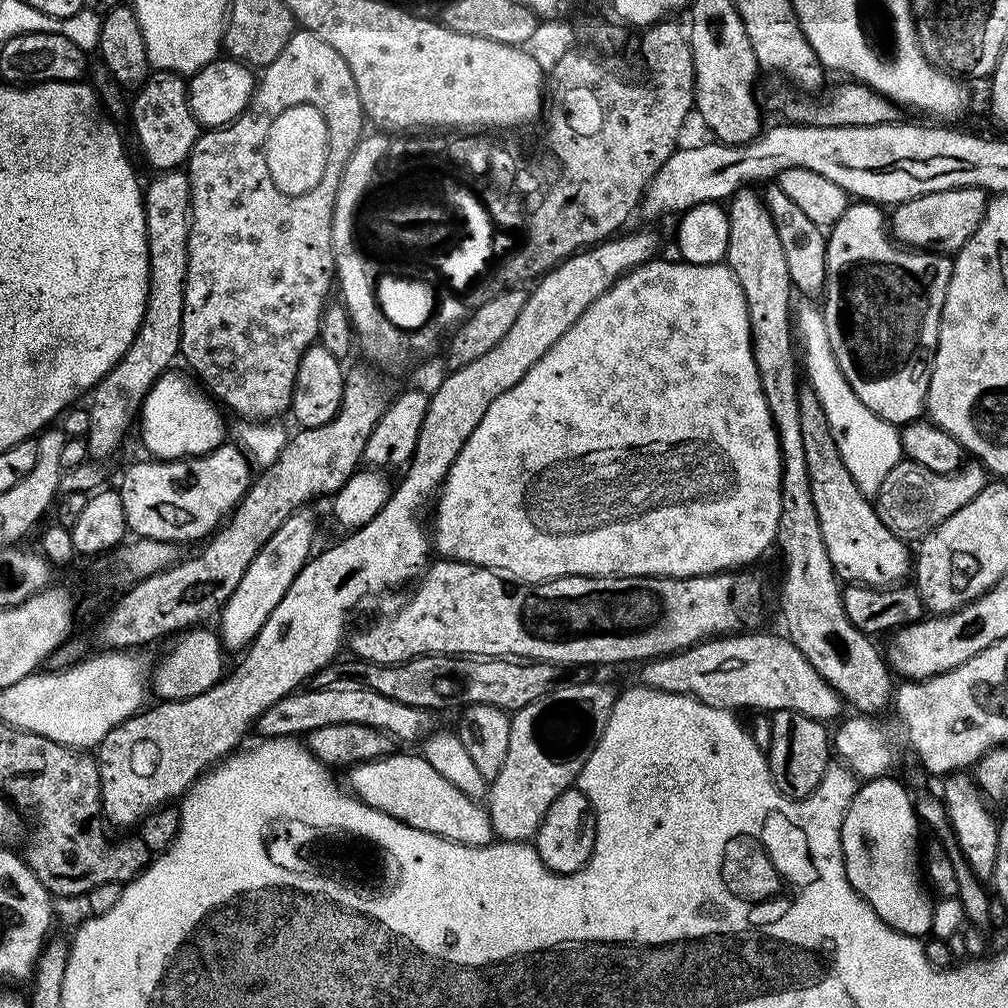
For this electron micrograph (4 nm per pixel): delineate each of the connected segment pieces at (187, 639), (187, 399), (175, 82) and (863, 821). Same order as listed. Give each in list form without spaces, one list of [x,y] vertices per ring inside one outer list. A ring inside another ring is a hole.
[[[197,626],[191,630],[184,630],[175,637],[176,640],[168,648],[168,653],[156,664],[156,669],[150,672],[150,688],[157,692],[161,701],[185,700],[194,698],[214,685],[220,683],[225,675],[225,649],[215,631],[207,632],[204,626]]]
[[[169,370],[158,378],[138,413],[142,431],[151,430],[151,420],[160,427],[156,432],[156,440],[148,440],[144,444],[145,450],[148,451],[145,453],[158,460],[183,460],[194,456],[207,456],[209,452],[215,452],[221,447],[226,440],[224,420],[220,417],[221,409],[209,399],[205,389],[191,375],[183,376],[176,371]],[[172,424],[176,424],[176,440],[172,440]]]
[[[153,71],[146,81],[135,89],[130,100],[130,125],[136,140],[140,143],[140,152],[150,167],[156,168],[157,173],[170,172],[179,169],[192,153],[192,147],[196,145],[196,139],[201,134],[200,124],[194,118],[188,101],[188,86],[185,77],[178,72]]]
[[[892,774],[865,779],[863,783],[856,789],[855,796],[848,804],[848,808],[844,811],[844,820],[840,824],[840,849],[844,855],[844,869],[846,870],[846,878],[850,882],[850,886],[854,886],[854,890],[860,893],[860,897],[868,903],[878,914],[878,918],[882,918],[882,922],[889,924],[894,930],[898,930],[907,936],[915,936],[924,938],[932,931],[932,911],[934,900],[928,897],[928,892],[924,889],[924,884],[920,881],[920,872],[922,876],[922,856],[916,853],[916,839],[920,836],[920,828],[922,829],[922,821],[917,815],[916,806],[913,797],[908,797],[908,792],[895,780]]]

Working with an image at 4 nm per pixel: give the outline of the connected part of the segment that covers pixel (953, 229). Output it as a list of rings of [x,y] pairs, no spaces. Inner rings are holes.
[[[983,188],[938,190],[897,204],[890,212],[890,232],[901,245],[941,254],[955,254],[980,228],[990,196]]]

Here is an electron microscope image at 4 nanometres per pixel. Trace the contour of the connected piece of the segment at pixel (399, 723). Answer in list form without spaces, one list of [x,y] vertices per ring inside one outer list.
[[[340,682],[335,686],[316,686],[313,689],[313,692],[297,690],[274,702],[274,706],[267,708],[254,721],[255,731],[260,731],[264,738],[296,738],[299,737],[299,732],[309,734],[318,727],[352,723],[386,732],[400,742],[416,739],[419,741],[425,735],[425,709],[394,702],[394,698],[386,698],[386,694],[378,694],[355,682]]]

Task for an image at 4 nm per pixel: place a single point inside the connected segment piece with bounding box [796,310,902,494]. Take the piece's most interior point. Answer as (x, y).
(869, 446)

